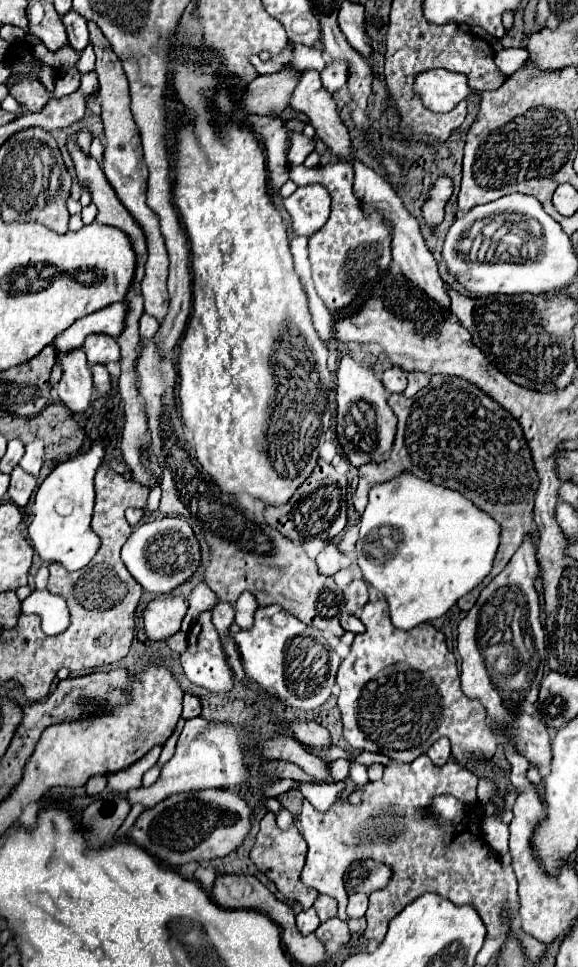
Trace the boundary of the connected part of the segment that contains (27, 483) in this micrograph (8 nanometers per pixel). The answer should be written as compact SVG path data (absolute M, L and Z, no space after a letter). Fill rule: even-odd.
M17 466L17 468L11 472L11 486L9 486L7 496L9 496L9 500L11 500L15 506L23 508L23 506L29 502L29 498L31 498L31 494L33 494L35 486L37 486L37 480L35 480L31 474L27 474L23 468Z

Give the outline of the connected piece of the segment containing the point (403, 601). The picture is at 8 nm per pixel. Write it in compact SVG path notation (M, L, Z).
M403 472L371 488L369 504L359 522L359 568L363 578L389 602L393 626L411 630L421 622L443 616L461 596L471 592L491 572L499 538L501 526L483 514L483 510L477 510L469 498L463 498L463 494L451 488L423 482L421 478Z

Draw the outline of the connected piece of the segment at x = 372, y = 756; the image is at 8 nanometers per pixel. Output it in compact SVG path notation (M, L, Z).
M368 751L362 752L355 759L356 763L363 764L367 767L369 767L370 765L375 764L375 763L380 763L380 764L383 764L384 766L386 766L389 763L391 763L391 761L392 760L390 758L388 758L387 756L385 756L383 754L372 753L372 752L368 752Z

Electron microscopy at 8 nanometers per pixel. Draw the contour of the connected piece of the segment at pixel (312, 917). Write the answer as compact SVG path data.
M315 908L301 910L301 912L297 914L297 928L299 928L299 932L301 932L303 936L307 936L307 934L315 932L319 924L321 924L321 920L319 920L319 916L317 916Z

